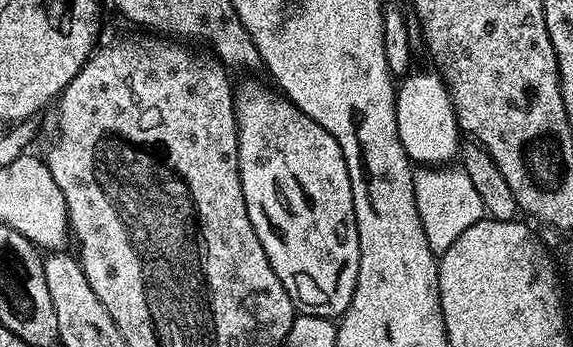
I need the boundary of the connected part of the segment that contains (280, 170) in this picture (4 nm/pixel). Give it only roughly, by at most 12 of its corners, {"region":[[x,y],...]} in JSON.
{"region":[[234,88],[249,225],[302,314],[338,320],[361,249],[341,145]]}

